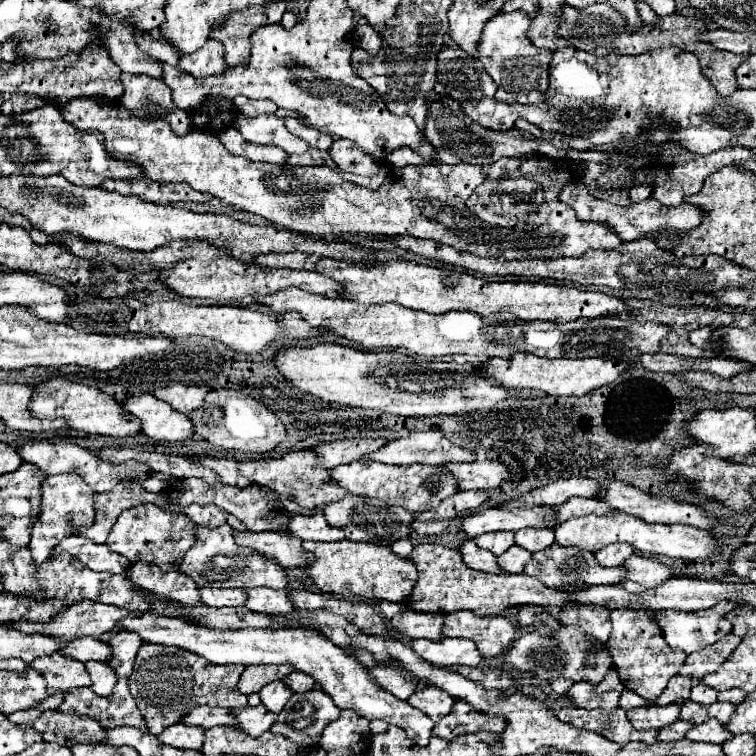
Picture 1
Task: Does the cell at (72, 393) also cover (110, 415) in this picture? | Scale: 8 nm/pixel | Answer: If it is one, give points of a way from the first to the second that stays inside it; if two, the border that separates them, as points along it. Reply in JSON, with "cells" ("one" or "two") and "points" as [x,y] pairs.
{"cells":"one","points":[[103,418]]}

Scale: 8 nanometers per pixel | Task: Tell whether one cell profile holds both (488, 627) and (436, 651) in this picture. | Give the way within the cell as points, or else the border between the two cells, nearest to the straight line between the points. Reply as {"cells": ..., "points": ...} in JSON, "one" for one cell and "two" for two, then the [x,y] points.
{"cells":"two","points":[[443,637],[467,638],[468,640],[471,640],[477,646],[478,652],[482,655],[483,659]]}

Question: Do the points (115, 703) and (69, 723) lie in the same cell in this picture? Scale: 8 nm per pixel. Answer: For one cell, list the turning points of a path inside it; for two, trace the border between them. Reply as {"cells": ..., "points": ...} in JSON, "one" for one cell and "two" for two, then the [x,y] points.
{"cells":"two","points":[[56,709],[58,712],[62,712],[62,714],[77,714],[79,717],[95,720],[107,731]]}

